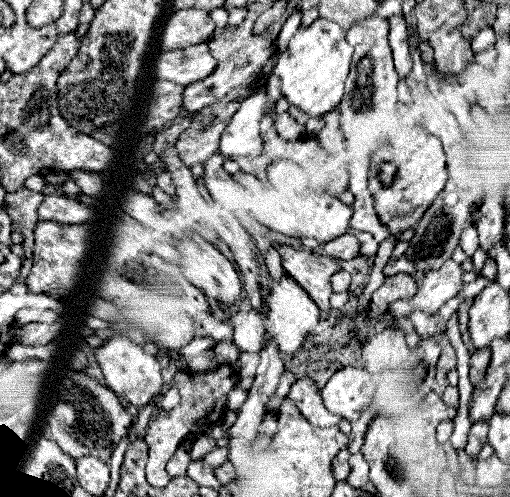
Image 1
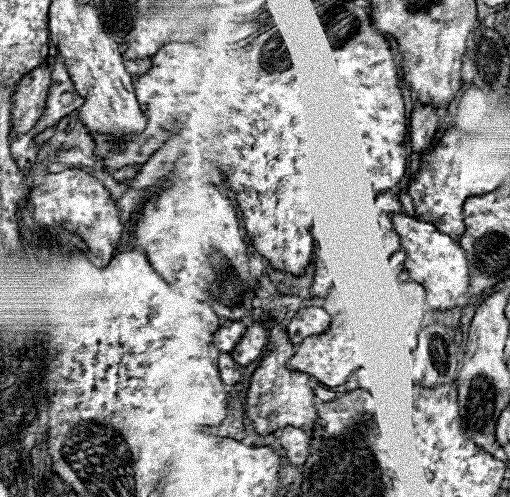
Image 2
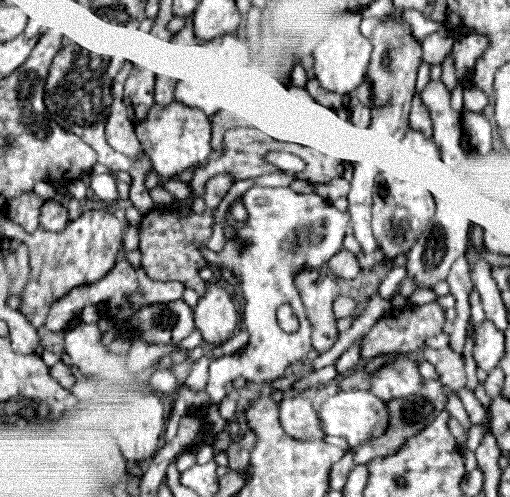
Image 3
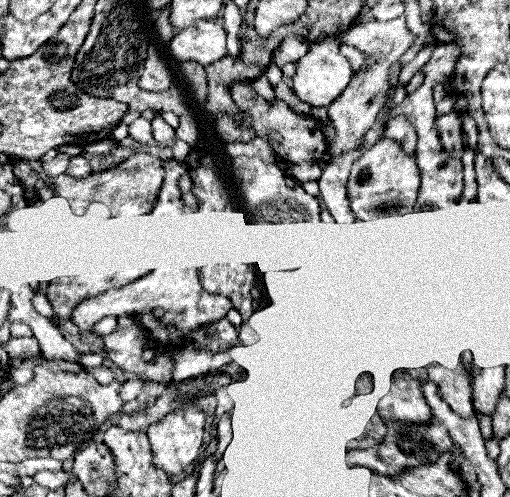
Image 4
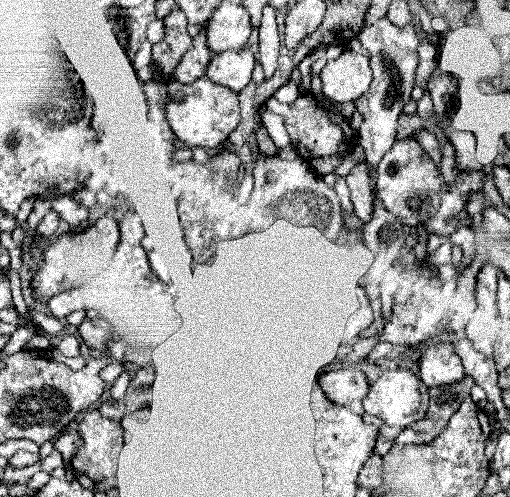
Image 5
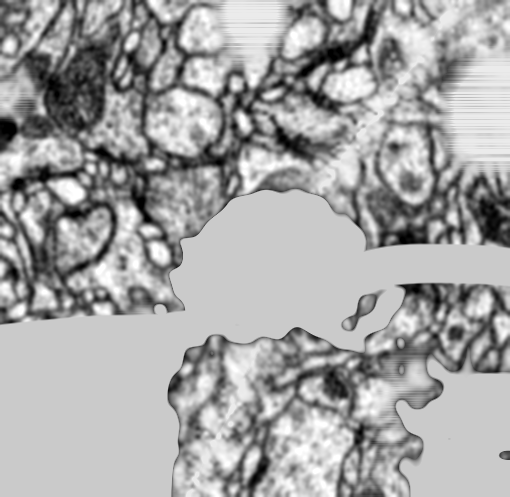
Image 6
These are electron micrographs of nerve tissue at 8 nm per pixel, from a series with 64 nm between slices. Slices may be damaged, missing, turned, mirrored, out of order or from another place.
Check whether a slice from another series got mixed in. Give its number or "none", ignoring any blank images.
2

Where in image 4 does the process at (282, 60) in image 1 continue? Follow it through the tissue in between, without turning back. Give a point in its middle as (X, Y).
(320, 78)

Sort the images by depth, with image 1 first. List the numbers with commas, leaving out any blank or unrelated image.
1, 3, 4, 5, 6

